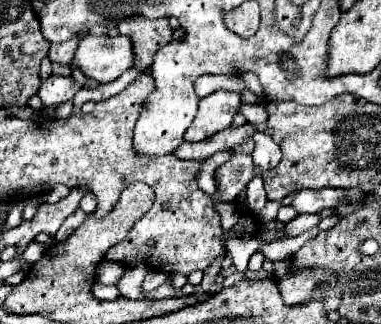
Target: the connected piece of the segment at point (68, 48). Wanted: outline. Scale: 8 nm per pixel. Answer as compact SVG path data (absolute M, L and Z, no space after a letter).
M79 32L79 34L75 34L73 38L69 38L69 40L61 42L61 44L51 44L51 50L49 50L51 62L69 64L69 62L73 60L73 54L75 54L75 50L77 50L77 44L79 44L79 40L81 40L83 36L87 36L87 32Z

